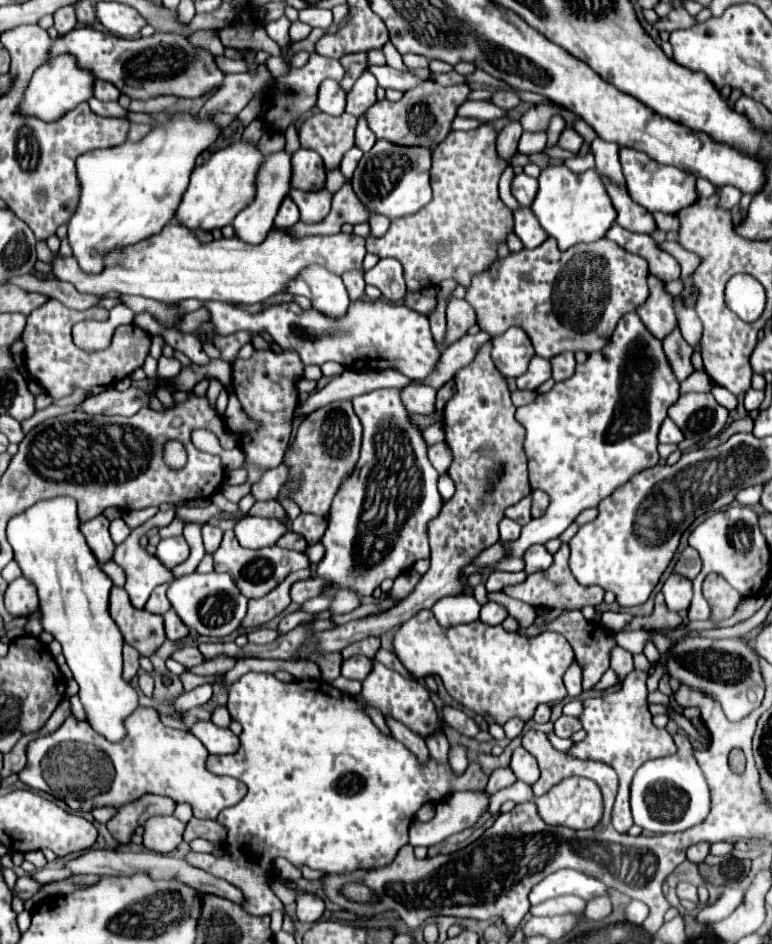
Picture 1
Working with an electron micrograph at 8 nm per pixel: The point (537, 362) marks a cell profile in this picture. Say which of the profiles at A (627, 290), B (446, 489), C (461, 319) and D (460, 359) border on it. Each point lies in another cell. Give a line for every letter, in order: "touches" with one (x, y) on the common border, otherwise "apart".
A: touches (542, 356)
B: apart
C: apart
D: apart

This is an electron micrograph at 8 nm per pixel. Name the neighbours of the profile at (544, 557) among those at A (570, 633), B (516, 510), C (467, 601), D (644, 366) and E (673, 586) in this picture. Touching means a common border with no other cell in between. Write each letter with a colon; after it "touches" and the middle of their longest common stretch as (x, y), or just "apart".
A: apart
B: apart
C: apart
D: touches (531, 546)
E: apart

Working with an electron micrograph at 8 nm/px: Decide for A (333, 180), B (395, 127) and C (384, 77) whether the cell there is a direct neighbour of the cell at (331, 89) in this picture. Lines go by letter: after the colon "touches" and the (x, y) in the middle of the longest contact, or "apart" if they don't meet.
A: apart
B: apart
C: apart

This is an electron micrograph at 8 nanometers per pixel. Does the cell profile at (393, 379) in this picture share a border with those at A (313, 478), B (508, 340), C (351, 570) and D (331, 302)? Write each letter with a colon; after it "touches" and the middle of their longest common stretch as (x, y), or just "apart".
A: touches (326, 404)
B: apart
C: touches (375, 389)
D: apart

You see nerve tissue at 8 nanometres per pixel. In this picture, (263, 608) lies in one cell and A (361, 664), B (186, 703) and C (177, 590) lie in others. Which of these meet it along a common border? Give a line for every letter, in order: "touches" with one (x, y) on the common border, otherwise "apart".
A: apart
B: apart
C: touches (246, 613)

